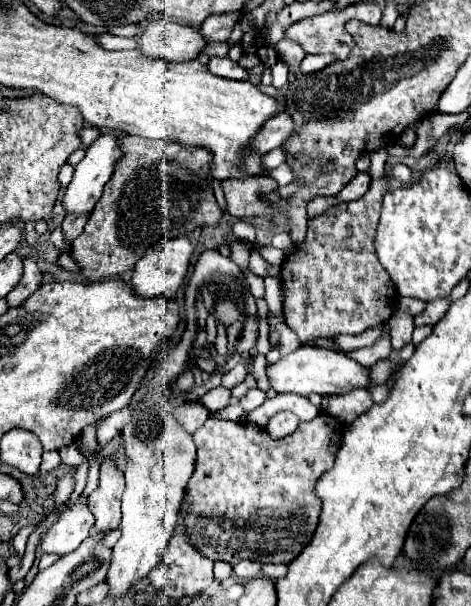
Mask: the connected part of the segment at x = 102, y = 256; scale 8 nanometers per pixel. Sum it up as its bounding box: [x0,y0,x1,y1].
[69,136,223,280]

